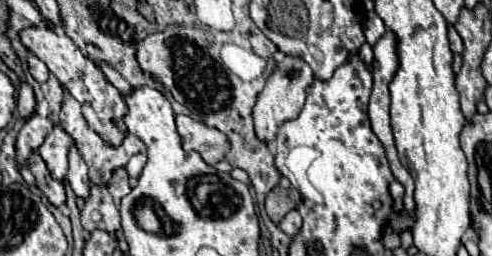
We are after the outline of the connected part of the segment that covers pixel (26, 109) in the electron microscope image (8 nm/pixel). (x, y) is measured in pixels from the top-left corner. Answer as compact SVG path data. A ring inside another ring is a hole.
M24 81L22 83L22 89L18 93L18 113L22 119L28 119L32 113L34 113L34 93L32 93L32 87Z

